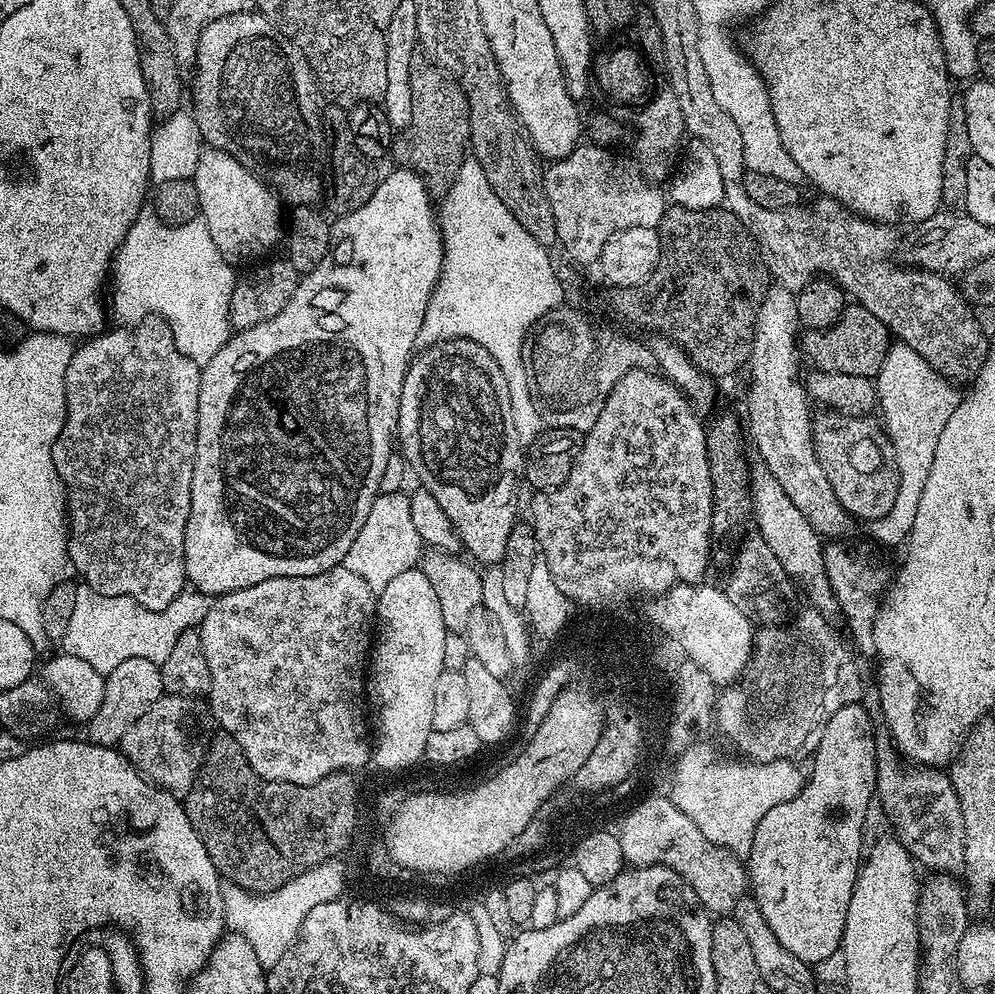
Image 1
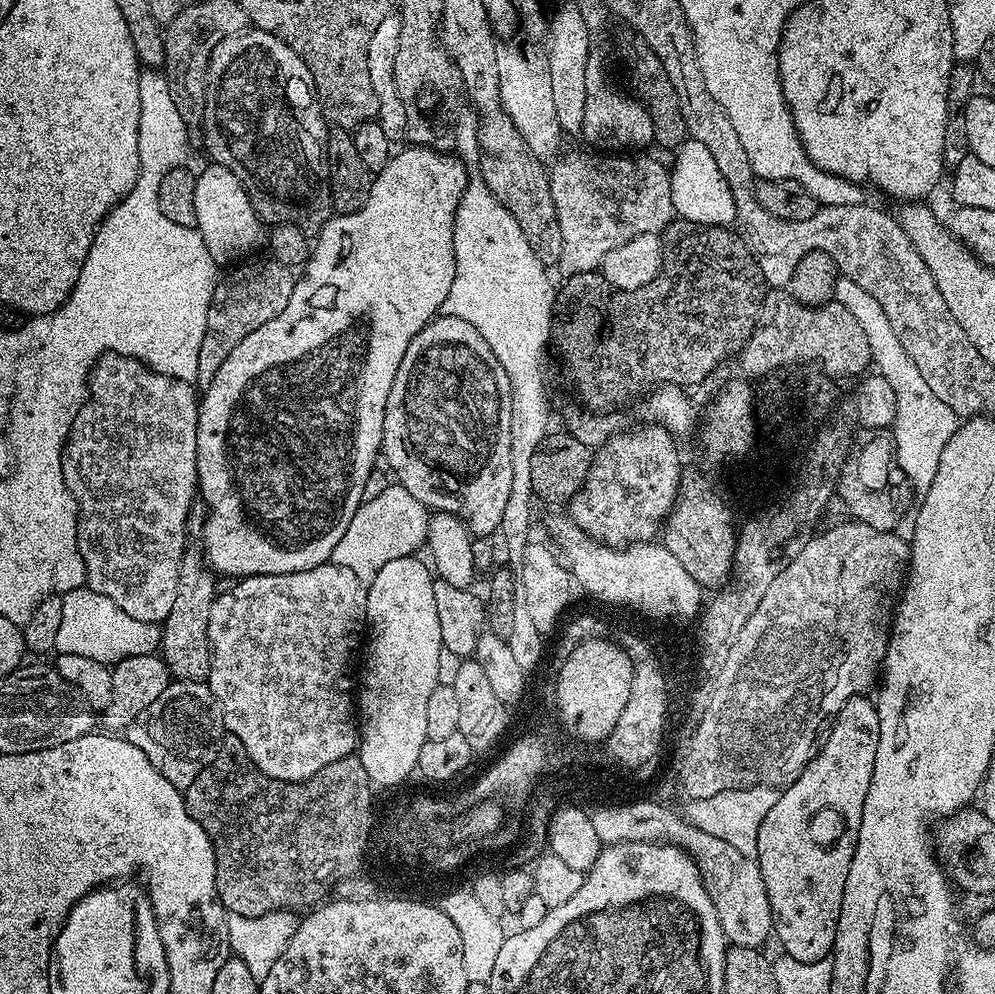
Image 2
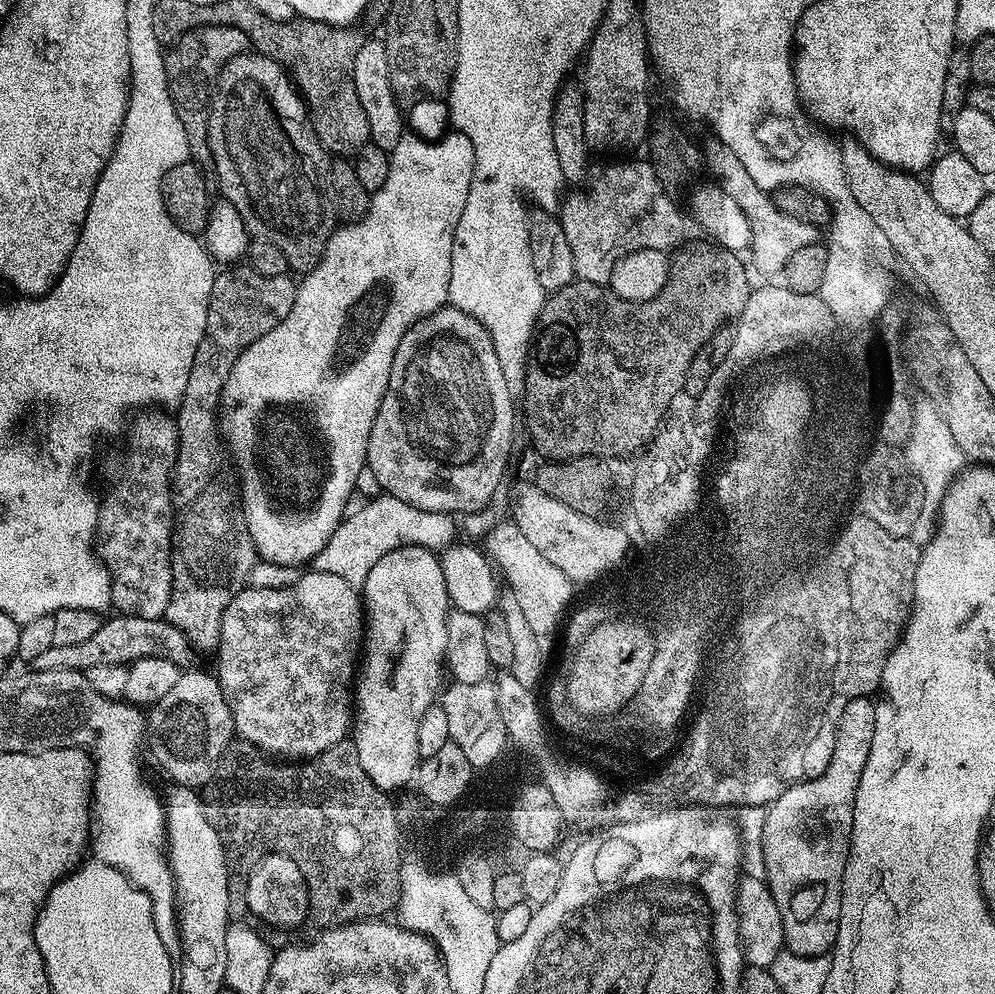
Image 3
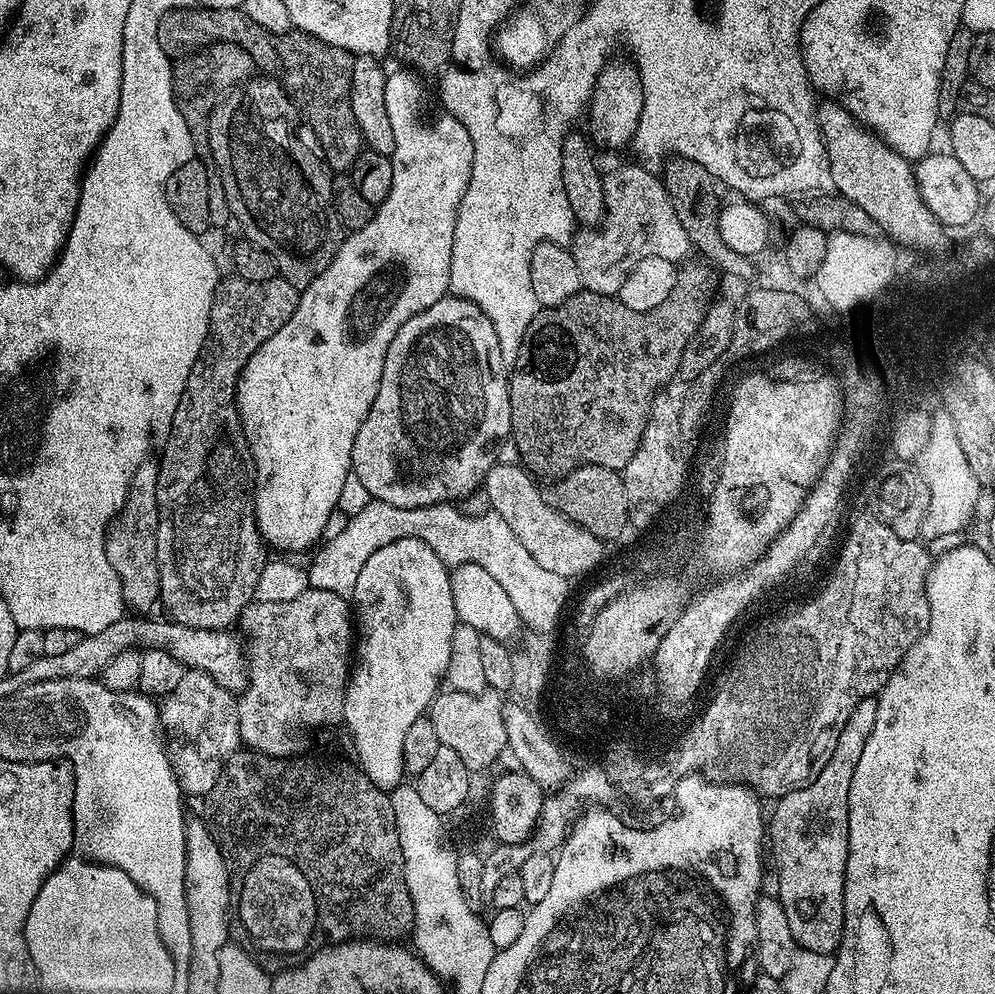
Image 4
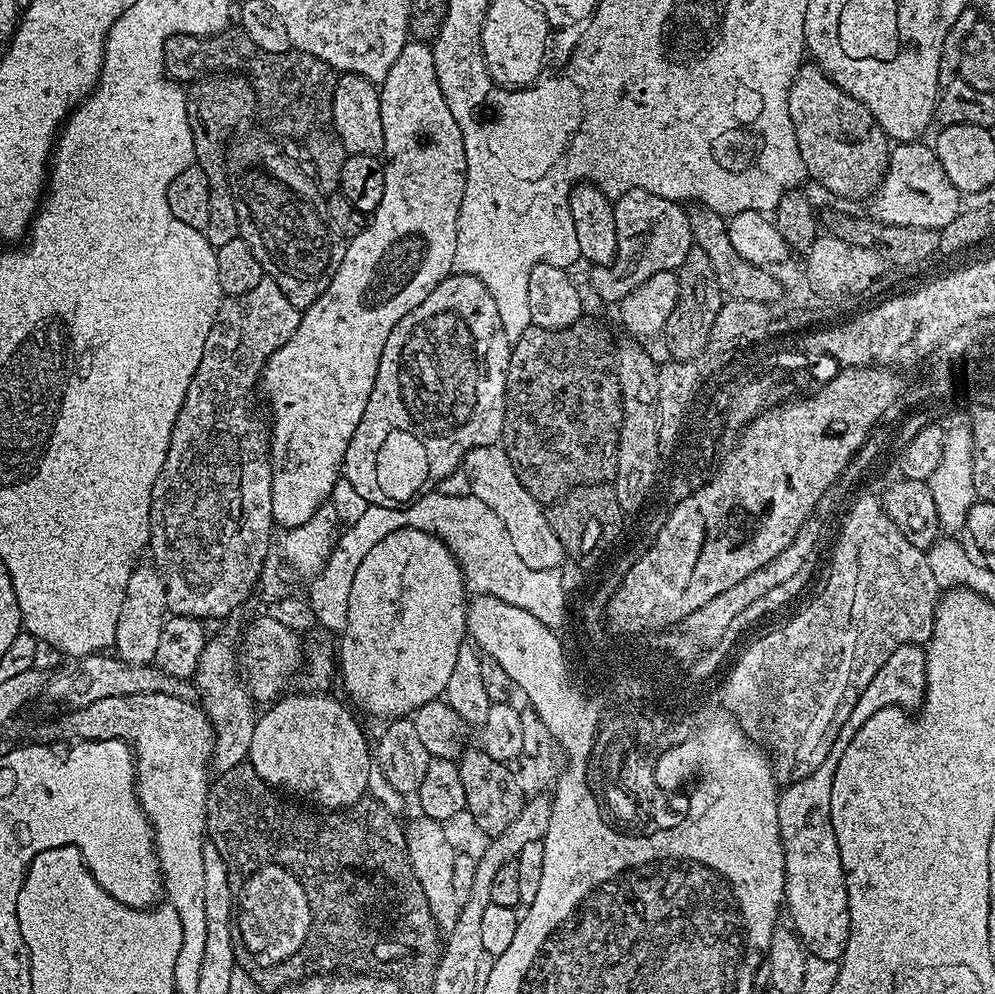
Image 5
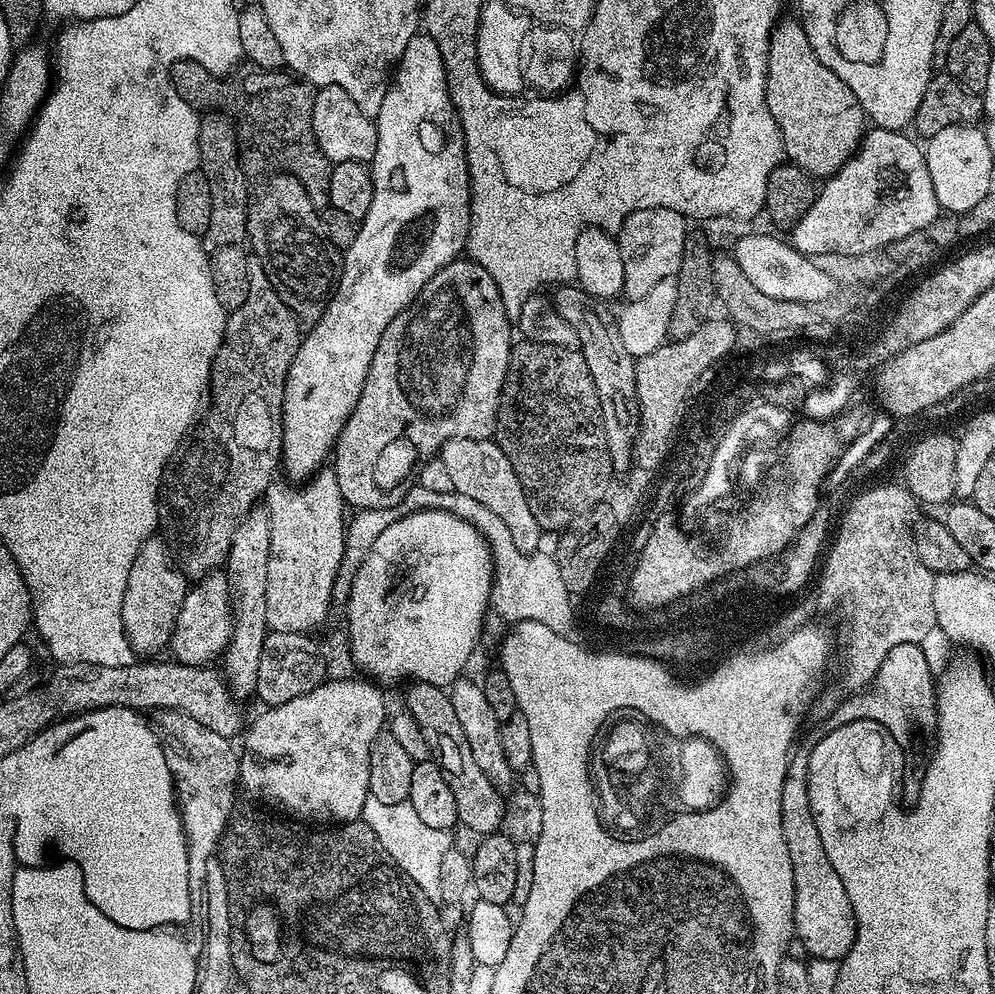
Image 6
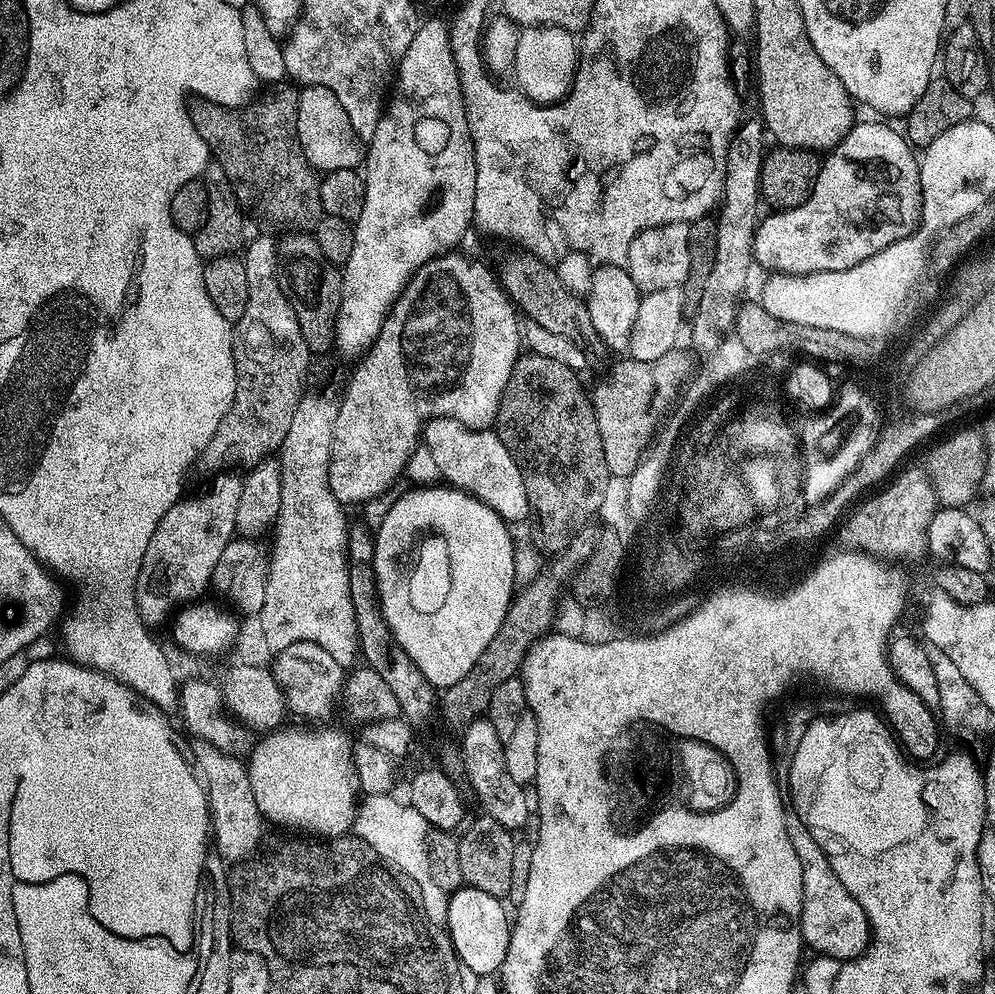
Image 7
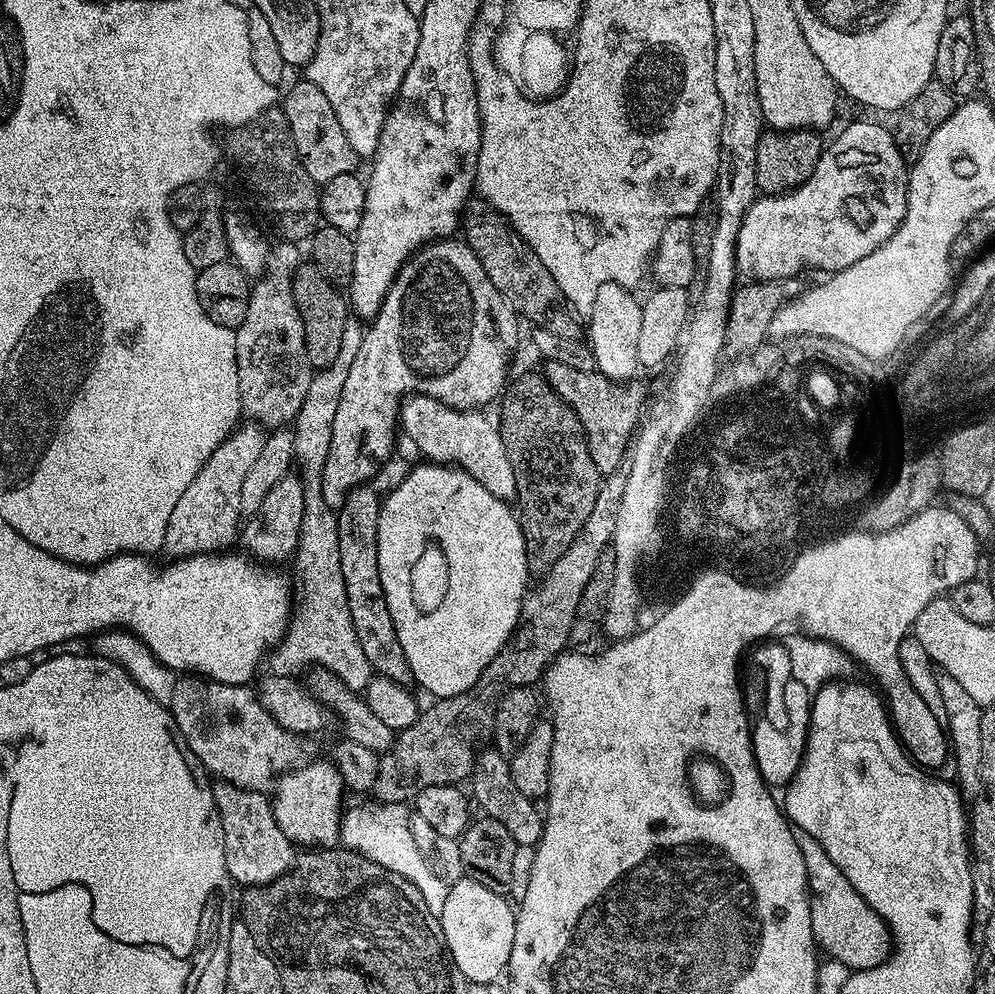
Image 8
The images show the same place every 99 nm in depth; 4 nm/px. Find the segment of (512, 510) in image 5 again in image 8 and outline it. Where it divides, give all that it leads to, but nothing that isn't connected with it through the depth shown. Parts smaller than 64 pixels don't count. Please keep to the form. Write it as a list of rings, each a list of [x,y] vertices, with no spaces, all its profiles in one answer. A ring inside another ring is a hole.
[[[409,394],[400,402],[399,427],[408,440],[433,463],[452,463],[471,474],[500,500],[511,501],[516,497],[516,479],[509,456],[505,452],[499,427],[477,409],[458,409],[441,400]]]

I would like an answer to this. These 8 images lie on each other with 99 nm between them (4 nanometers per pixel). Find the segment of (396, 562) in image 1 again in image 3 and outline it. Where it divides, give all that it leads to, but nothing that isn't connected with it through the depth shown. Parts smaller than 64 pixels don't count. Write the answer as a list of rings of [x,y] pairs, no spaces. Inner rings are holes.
[[[379,494],[369,504],[364,504],[356,513],[345,515],[340,524],[330,534],[330,542],[318,550],[314,561],[315,571],[338,574],[346,578],[350,586],[363,589],[366,574],[382,554],[390,554],[390,550],[398,550],[406,546],[443,550],[453,543],[457,525],[452,525],[453,517],[447,512],[435,510],[418,510],[418,506],[410,506],[410,502],[402,502],[402,498],[394,498],[387,494]]]

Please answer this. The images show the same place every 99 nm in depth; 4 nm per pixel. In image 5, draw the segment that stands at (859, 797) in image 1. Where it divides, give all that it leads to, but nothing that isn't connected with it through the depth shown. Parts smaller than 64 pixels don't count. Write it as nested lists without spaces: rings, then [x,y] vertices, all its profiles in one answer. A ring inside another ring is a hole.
[[[903,644],[890,654],[890,658],[874,674],[874,682],[862,690],[862,698],[854,702],[850,718],[842,722],[838,738],[832,747],[832,755],[806,778],[787,785],[778,796],[778,826],[784,847],[784,904],[786,916],[792,919],[791,927],[804,945],[808,956],[827,960],[839,960],[850,938],[850,910],[846,882],[842,870],[842,858],[838,854],[838,838],[834,838],[834,826],[830,822],[830,790],[834,782],[837,758],[846,750],[850,738],[858,734],[862,722],[878,710],[903,705],[904,687],[922,682],[926,678],[927,651],[919,644]]]

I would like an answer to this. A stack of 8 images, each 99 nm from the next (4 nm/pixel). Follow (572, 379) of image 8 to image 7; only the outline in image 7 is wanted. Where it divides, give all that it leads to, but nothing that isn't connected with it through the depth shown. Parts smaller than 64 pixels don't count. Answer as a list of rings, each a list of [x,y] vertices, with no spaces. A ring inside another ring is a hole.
[[[677,359],[624,364],[618,372],[610,372],[607,379],[590,392],[592,409],[596,411],[598,430],[602,434],[602,448],[613,472],[631,472],[633,465],[639,462],[649,432],[652,432],[653,419],[665,416],[675,405],[672,403],[676,396],[681,395]]]

